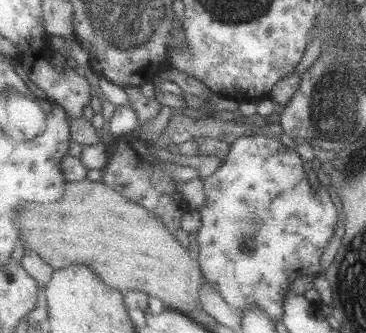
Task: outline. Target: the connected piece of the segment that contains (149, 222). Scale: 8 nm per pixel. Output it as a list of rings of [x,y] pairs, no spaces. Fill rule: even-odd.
[[[89,179],[70,183],[67,194],[52,204],[28,204],[20,212],[21,240],[26,252],[35,250],[45,258],[55,270],[64,270],[75,264],[87,264],[95,269],[97,275],[114,288],[138,290],[161,299],[166,307],[178,309],[187,314],[194,308],[203,310],[202,288],[208,283],[203,265],[195,253],[182,246],[176,234],[170,232],[168,226],[158,215],[138,204],[131,197],[104,184],[102,181]]]

